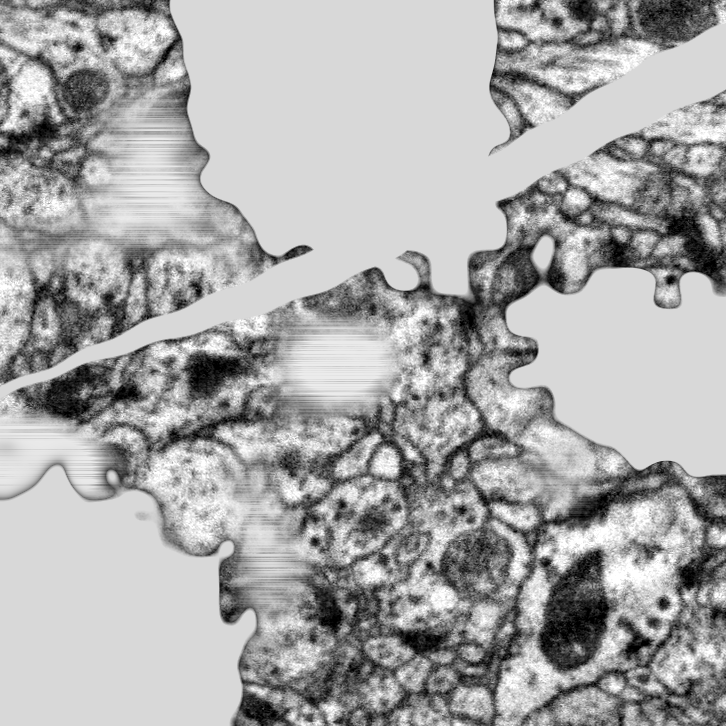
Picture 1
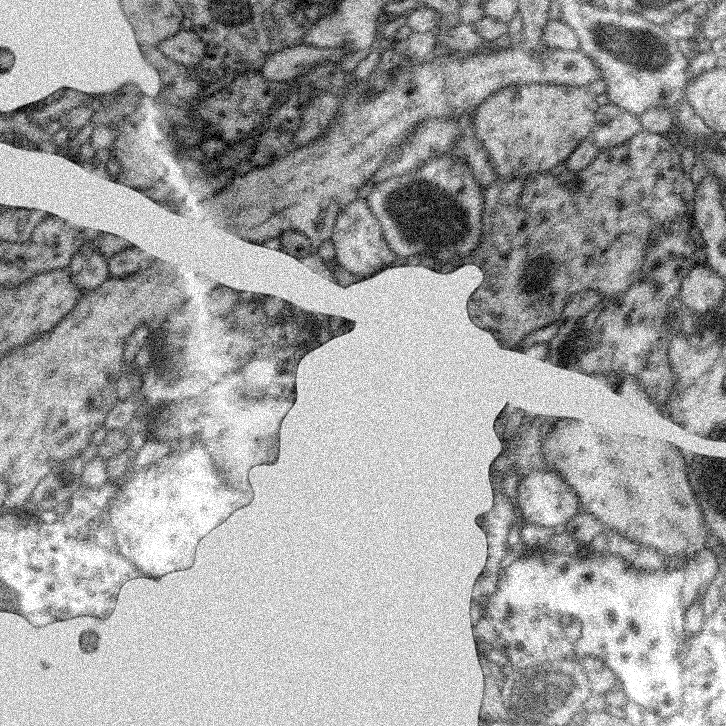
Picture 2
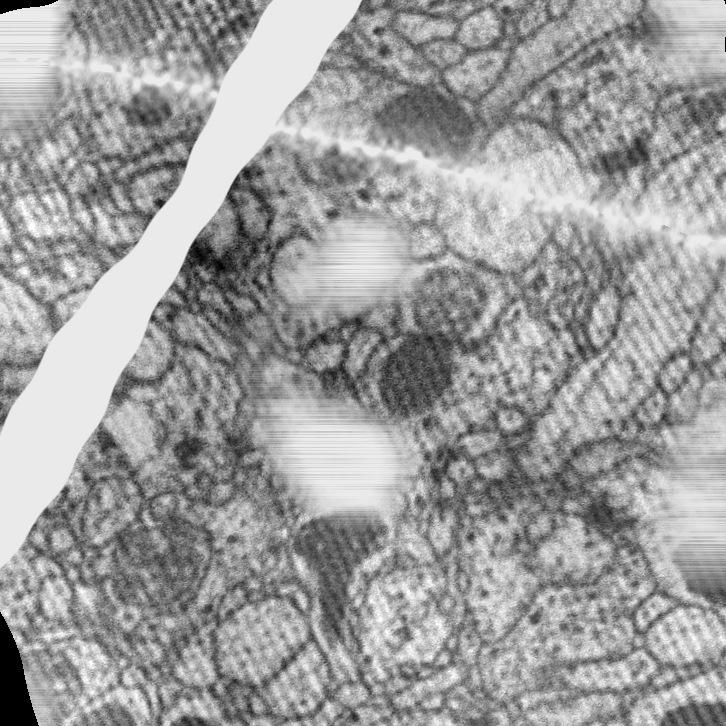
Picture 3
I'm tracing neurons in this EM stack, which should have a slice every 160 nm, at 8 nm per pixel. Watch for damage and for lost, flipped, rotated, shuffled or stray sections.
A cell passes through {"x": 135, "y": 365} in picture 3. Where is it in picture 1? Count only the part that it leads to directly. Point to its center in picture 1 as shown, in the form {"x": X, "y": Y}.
{"x": 506, "y": 478}

